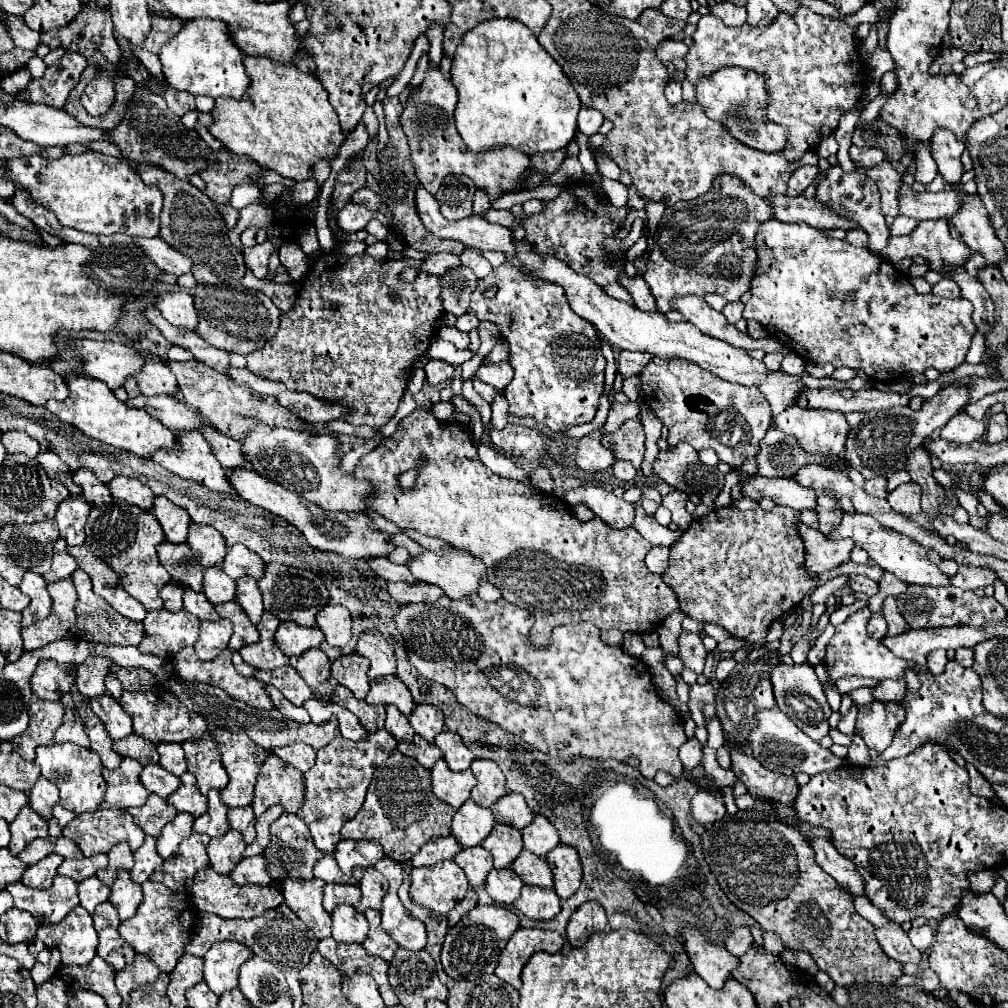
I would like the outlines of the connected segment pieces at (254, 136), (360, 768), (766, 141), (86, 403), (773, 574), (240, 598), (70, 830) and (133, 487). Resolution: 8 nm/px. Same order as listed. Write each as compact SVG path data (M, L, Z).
M244 58L246 72L250 76L250 88L242 100L234 98L216 98L216 108L212 112L214 124L210 132L232 152L238 156L248 156L262 168L276 170L280 176L302 182L312 176L312 168L318 160L332 162L338 156L338 150L346 136L340 132L340 122L336 120L336 110L328 100L326 88L314 74L306 74L296 66L284 66L280 62L272 62L270 58Z
M378 730L368 734L364 742L352 742L340 736L332 740L332 744L316 752L316 764L304 774L304 806L296 814L308 824L314 846L318 850L326 854L332 854L336 850L340 828L344 826L344 822L352 820L358 814L376 766L388 760L390 750L394 750L396 746L398 742L386 730Z
M720 68L696 86L696 100L706 108L708 118L724 124L742 144L760 152L780 152L784 148L788 128L766 118L768 94L764 76L744 68Z
M66 376L66 382L70 388L70 396L64 402L50 400L46 408L52 414L56 414L62 422L72 424L78 430L82 430L88 438L100 440L114 448L122 448L142 458L152 458L152 454L160 448L166 448L166 450L178 448L176 432L168 430L160 420L152 418L146 410L130 408L124 402L120 402L106 384L100 384L98 380L92 380L90 376L80 376L80 378Z
M728 506L728 508L714 508L710 510L706 516L702 518L696 518L692 520L692 524L684 530L684 534L680 536L680 540L676 544L670 546L670 566L668 566L668 572L664 572L662 580L676 592L678 596L678 604L680 604L680 610L694 618L694 620L700 620L700 622L712 622L712 624L718 624L718 626L724 626L728 630L728 634L732 638L738 638L738 640L746 640L746 642L754 642L754 644L762 644L766 634L768 634L768 626L780 616L784 614L786 610L790 610L792 606L800 604L802 598L818 584L818 574L816 572L806 572L804 570L804 542L800 538L800 532L798 532L798 522L800 522L800 512L792 510L792 508L784 508L784 506L776 506L774 510L766 512L762 508L756 508L756 510L738 510L734 506Z
M244 576L236 582L236 602L244 608L244 612L248 614L248 618L252 620L252 624L258 624L262 618L262 594L258 590L258 582L250 576Z
M98 810L76 816L64 826L64 836L72 838L84 856L106 854L114 844L128 842L132 850L144 844L144 830L124 810Z
M116 476L112 482L108 482L108 486L110 486L110 492L112 492L114 498L136 504L136 506L144 508L146 512L152 510L154 494L152 494L150 486L142 484L140 480L126 478L126 476Z

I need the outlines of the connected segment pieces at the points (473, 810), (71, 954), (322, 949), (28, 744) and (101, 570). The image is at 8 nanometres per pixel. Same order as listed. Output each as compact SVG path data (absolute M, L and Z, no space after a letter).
M466 800L452 820L452 836L462 846L478 846L492 832L494 824L496 820L490 808L482 808L474 800Z
M76 906L62 922L40 926L36 938L46 946L58 946L62 964L88 964L96 956L98 934L92 916L82 906Z
M324 938L318 944L318 952L328 958L344 976L354 976L354 974L370 974L380 990L380 996L384 1000L386 1006L396 1006L398 998L390 988L388 982L388 962L378 958L378 956L370 956L362 944L344 944L344 942L336 942L334 938Z
M36 700L30 704L30 724L26 732L12 740L14 750L28 762L36 758L36 748L42 744L54 744L54 732L62 724L64 706L62 702Z
M76 546L76 548L68 548L68 554L72 554L78 562L78 568L82 568L92 584L94 584L94 592L104 598L116 612L124 614L126 618L134 620L134 622L142 622L146 616L144 606L132 598L120 584L116 572L98 556L94 556L86 546Z

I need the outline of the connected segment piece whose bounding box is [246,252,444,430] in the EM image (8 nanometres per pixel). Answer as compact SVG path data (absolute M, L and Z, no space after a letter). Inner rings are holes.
M340 252L334 254L320 254L318 260L314 260L314 266L310 266L310 272L308 276L302 280L302 290L298 294L298 300L294 304L292 310L284 312L282 318L280 318L280 328L276 332L276 336L266 344L264 350L260 352L252 352L250 356L246 356L248 360L248 368L262 376L262 378L268 378L268 380L276 380L276 382L282 382L286 388L290 390L302 390L302 392L310 392L312 396L316 398L322 398L322 400L344 400L346 404L352 406L352 412L346 416L346 420L350 424L368 424L376 430L380 430L382 426L386 426L396 410L398 410L398 404L402 400L402 394L404 394L404 388L406 388L406 380L410 378L412 374L412 364L416 360L420 360L422 356L426 356L426 350L430 346L430 340L434 336L434 330L436 330L436 324L438 324L438 318L444 314L442 310L442 302L440 302L440 284L438 284L438 276L432 276L424 270L420 270L420 260L376 260L372 256L357 256L357 257L346 257L342 256ZM404 268L416 268L418 270L418 276L416 276L416 286L414 284L408 284L400 278L400 272ZM388 290L394 290L398 292L400 296L398 298L390 298L388 296Z

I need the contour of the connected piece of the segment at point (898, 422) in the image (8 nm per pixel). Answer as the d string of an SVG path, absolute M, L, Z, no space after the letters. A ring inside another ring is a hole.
M948 386L940 390L930 402L922 404L920 410L912 408L890 408L882 412L868 412L864 420L850 432L846 442L844 460L848 466L858 470L864 478L888 478L896 470L906 468L908 456L922 446L922 442L936 430L942 428L962 406L966 406L970 400L966 386Z

